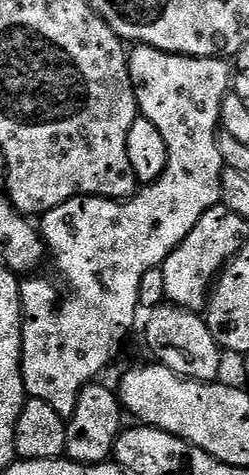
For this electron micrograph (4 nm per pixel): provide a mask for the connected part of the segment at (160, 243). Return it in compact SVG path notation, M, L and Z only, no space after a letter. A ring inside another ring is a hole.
M134 45L128 56L140 117L151 120L151 124L159 128L163 140L167 140L167 168L159 180L148 183L131 198L72 198L59 204L59 208L51 208L40 215L40 236L69 295L61 302L56 288L47 279L37 278L39 276L29 276L21 282L21 375L25 392L28 397L43 400L43 404L51 404L51 408L66 420L75 412L79 392L101 376L97 374L104 372L117 345L139 315L139 283L143 280L143 272L160 268L191 228L195 228L203 215L221 200L221 172L225 169L225 161L217 147L217 135L221 105L231 90L230 63L224 58L192 58L139 45Z

